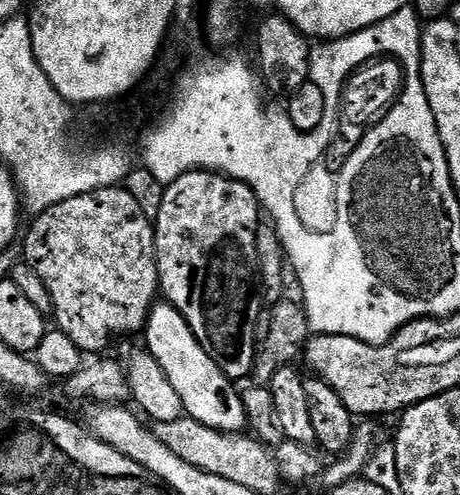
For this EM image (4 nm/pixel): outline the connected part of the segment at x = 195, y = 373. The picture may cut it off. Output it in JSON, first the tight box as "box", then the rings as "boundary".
{"box":[144,303,246,433],"boundary":[[[168,303],[154,304],[149,318],[145,320],[144,337],[144,348],[157,360],[159,367],[163,367],[167,379],[171,379],[171,387],[175,387],[179,399],[183,399],[188,416],[224,433],[239,433],[246,428],[245,408],[238,386],[223,375],[215,359],[203,351],[199,339],[195,339],[187,319],[183,319],[179,310]]]}

